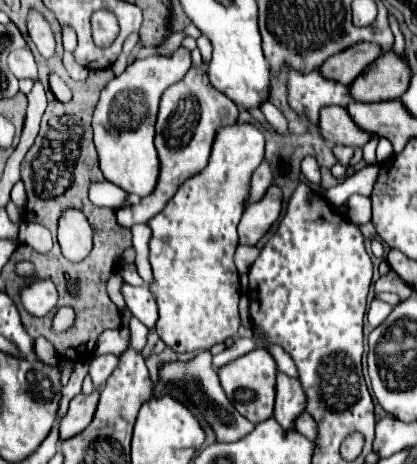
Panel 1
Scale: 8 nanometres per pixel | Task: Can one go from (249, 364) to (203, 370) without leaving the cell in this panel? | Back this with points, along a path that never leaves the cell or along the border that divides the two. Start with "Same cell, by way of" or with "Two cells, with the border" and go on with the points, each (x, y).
Two cells, with the border (216, 368), (221, 386), (231, 404), (237, 409), (239, 414), (242, 414), (249, 422), (256, 425)

